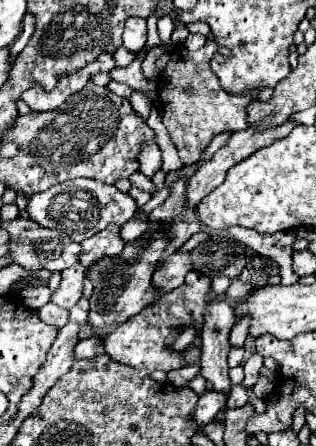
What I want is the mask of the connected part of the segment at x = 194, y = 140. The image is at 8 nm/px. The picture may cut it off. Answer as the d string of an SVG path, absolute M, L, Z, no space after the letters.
M214 41L206 43L202 49L190 51L186 47L174 47L170 51L170 61L158 79L158 95L164 115L164 125L178 149L184 167L196 165L202 159L202 153L210 145L210 141L226 131L242 131L248 127L246 123L247 107L254 100L268 101L273 88L261 88L241 94L229 94L222 91L218 77L210 67L210 59L218 51Z

